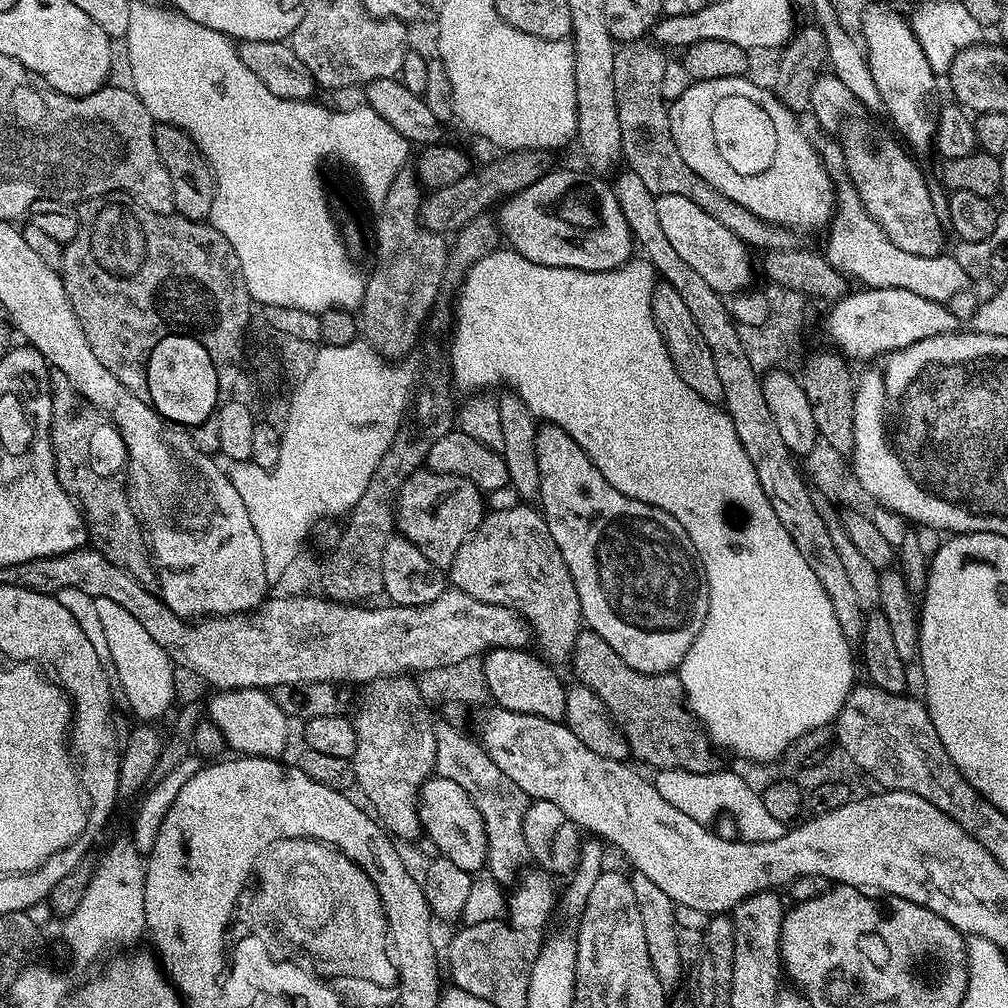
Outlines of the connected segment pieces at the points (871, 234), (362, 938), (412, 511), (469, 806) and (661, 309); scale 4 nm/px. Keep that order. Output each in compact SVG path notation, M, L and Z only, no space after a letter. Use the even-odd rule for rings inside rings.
M834 138L817 141L817 152L823 162L823 168L832 182L835 190L836 205L829 221L828 250L834 257L836 266L843 270L851 279L858 279L865 287L888 288L913 291L914 294L946 304L954 294L967 292L973 285L967 270L952 256L941 254L926 256L907 253L894 242L890 242L885 232L862 206L857 187L849 176L846 166L845 147Z
M304 840L284 841L268 852L262 870L266 902L279 929L296 944L308 946L308 936L316 928L316 952L312 952L312 960L316 960L320 972L356 972L356 976L368 976L368 980L380 980L380 984L392 980L388 923L380 895L374 882L345 853L336 856L336 852L320 848L320 844L304 844Z
M421 470L410 474L400 491L400 497L396 499L396 528L399 535L405 536L435 568L441 570L451 569L458 550L463 546L465 540L480 527L486 515L486 500L480 489L475 488L471 482L461 476L450 474L438 474Z
M433 775L420 787L420 798L416 809L418 810L418 818L420 819L423 835L426 837L426 840L428 836L429 842L440 851L437 853L443 859L454 862L454 866L458 866L458 870L466 870L473 874L479 873L479 868L483 869L487 865L488 843L486 842L486 826L470 798L470 794L466 794L466 790L462 790L462 786L458 786L458 782L450 782L450 778Z
M662 282L655 286L651 298L651 316L678 378L686 384L688 389L694 390L699 397L702 397L709 404L721 403L724 398L722 382L719 381L718 373L715 372L710 346L707 346L702 332L695 325L682 296L669 284Z

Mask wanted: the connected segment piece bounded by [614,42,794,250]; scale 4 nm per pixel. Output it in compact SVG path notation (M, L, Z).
M636 42L624 46L617 51L614 58L614 98L618 106L618 130L622 130L622 160L627 171L638 174L652 195L680 194L690 198L710 218L714 218L726 226L749 249L771 250L773 248L790 248L794 244L791 231L773 226L759 220L750 210L738 206L738 202L730 202L718 190L706 184L686 162L682 162L682 154L678 154L678 146L674 146L674 138L668 121L669 105L662 98L662 74L666 70L668 60L659 47L648 42Z

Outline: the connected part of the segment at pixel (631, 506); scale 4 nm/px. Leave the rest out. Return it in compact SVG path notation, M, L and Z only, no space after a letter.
M544 424L537 427L536 444L538 478L540 479L538 508L548 524L550 534L562 554L566 566L570 570L574 590L578 590L578 602L580 603L583 623L591 631L598 633L602 638L606 638L606 642L610 642L610 646L614 646L614 654L618 654L618 658L622 658L622 662L626 662L626 666L646 674L675 673L679 669L682 658L686 658L686 650L690 650L690 646L694 646L694 638L698 638L708 613L708 585L704 582L696 553L692 551L692 543L686 534L686 530L682 530L680 523L670 514L666 514L666 510L658 510L658 506L638 502L638 498L630 498L626 494L622 494L622 490L614 490L614 486L610 486L610 482L606 482L606 478L602 478L602 472L598 470L598 466L594 466L594 462L585 454L582 446L578 446L558 425Z

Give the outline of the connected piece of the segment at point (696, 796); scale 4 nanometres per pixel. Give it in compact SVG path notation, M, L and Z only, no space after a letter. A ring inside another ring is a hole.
M661 768L655 773L654 783L658 794L662 794L662 798L666 798L670 806L682 810L682 814L690 814L690 818L702 825L713 823L712 804L717 804L717 809L725 813L731 813L737 823L737 834L741 840L773 840L782 838L786 831L785 824L768 813L760 792L752 789L736 772L721 770L710 774L694 774L677 768Z

